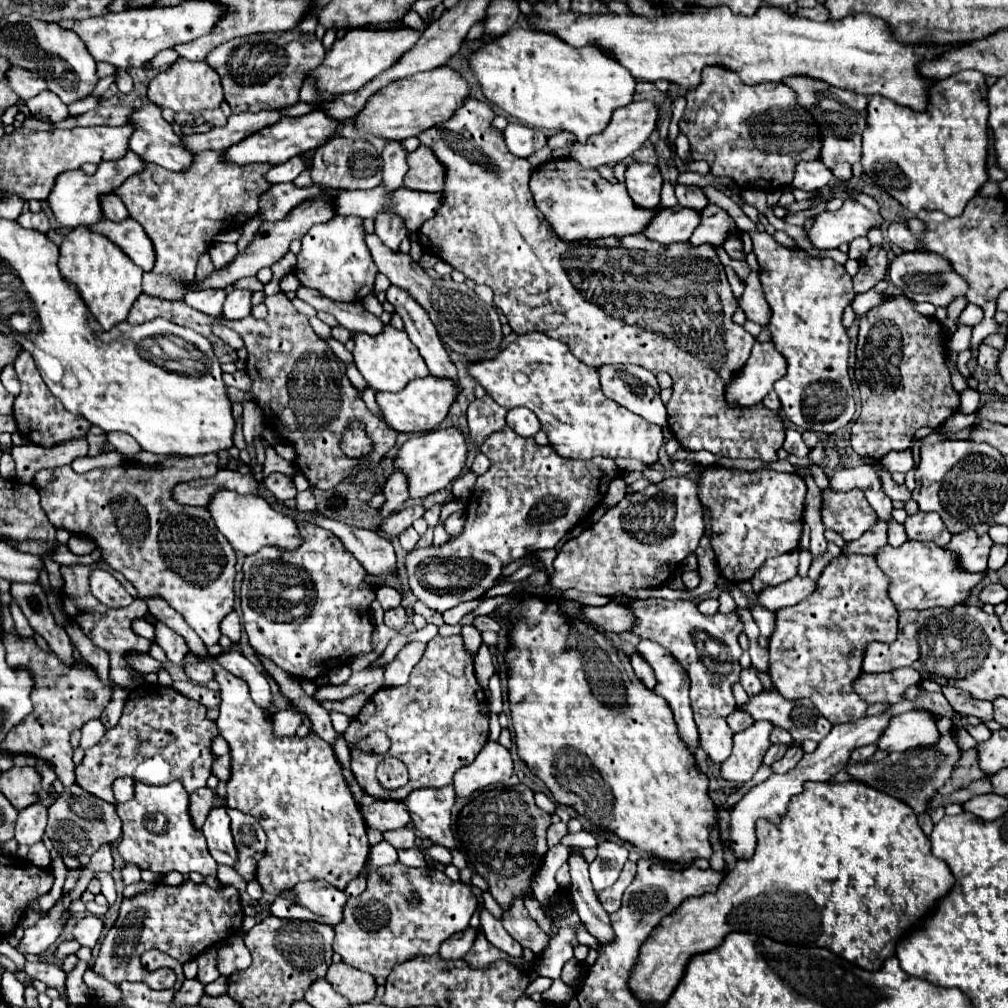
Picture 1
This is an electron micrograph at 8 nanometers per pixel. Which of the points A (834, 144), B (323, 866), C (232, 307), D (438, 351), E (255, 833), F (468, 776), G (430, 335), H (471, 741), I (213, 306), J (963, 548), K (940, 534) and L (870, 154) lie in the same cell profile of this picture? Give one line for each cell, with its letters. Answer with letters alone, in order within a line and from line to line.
A
B
C
D G
E
F
H
I
J
K
L

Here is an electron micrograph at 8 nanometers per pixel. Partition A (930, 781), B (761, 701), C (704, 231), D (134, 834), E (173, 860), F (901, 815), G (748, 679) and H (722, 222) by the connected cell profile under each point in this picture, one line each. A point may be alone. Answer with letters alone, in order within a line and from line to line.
A
B
C H
D E
F
G

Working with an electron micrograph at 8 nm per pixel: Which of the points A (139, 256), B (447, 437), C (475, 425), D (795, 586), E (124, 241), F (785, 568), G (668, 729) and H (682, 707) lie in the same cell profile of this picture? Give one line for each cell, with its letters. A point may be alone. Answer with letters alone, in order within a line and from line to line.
A E
B
C
D
F
G
H

